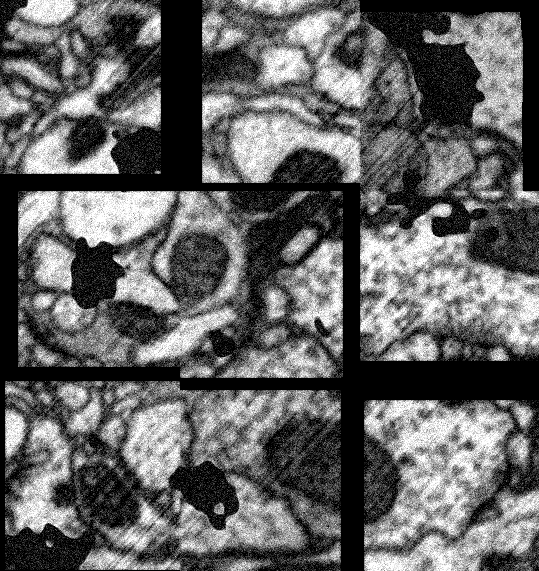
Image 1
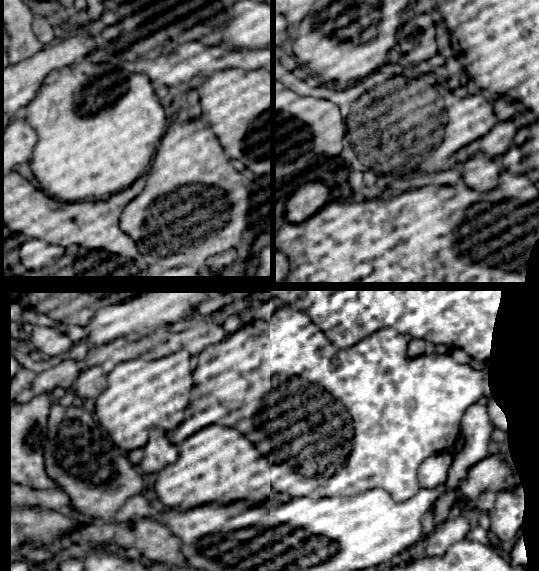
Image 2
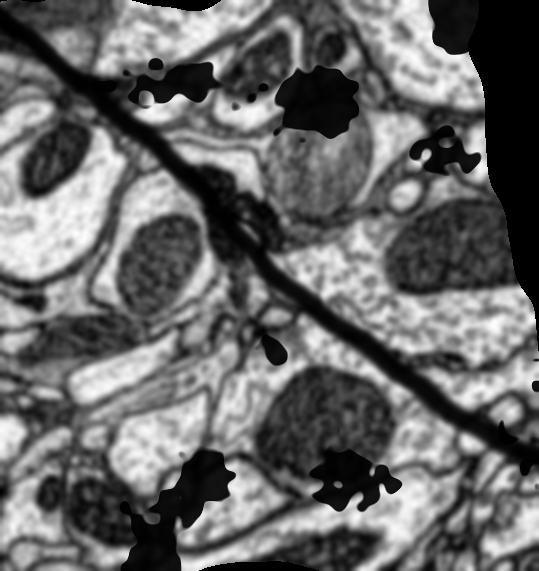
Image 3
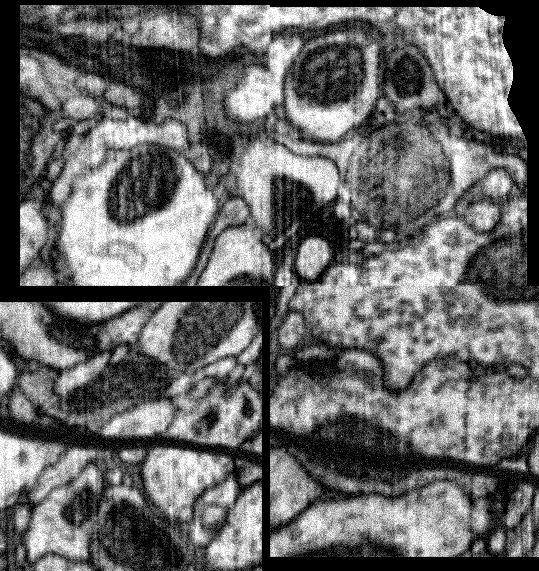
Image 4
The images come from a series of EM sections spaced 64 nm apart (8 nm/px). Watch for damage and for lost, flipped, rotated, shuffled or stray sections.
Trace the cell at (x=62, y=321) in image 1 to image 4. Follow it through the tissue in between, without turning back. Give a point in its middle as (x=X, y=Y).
(x=70, y=380)

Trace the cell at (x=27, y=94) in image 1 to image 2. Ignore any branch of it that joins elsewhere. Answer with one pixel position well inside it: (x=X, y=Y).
(x=42, y=27)

